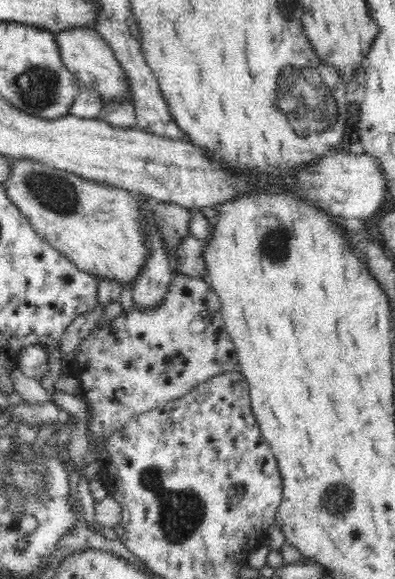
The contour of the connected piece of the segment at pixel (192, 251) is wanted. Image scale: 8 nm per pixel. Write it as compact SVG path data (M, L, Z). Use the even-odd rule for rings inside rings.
M193 236L190 237L184 237L182 241L180 241L180 245L178 245L178 249L175 250L175 254L173 257L175 257L175 261L177 263L175 264L174 271L179 271L182 274L186 274L190 277L205 277L205 263L203 258L203 253L206 250L206 245L198 239L195 239Z

